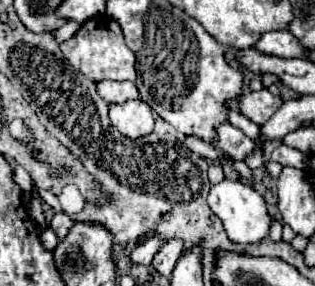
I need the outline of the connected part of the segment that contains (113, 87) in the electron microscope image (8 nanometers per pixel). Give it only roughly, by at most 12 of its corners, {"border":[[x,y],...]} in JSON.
{"border":[[100,81],[98,93],[106,103],[138,99],[130,81]]}

